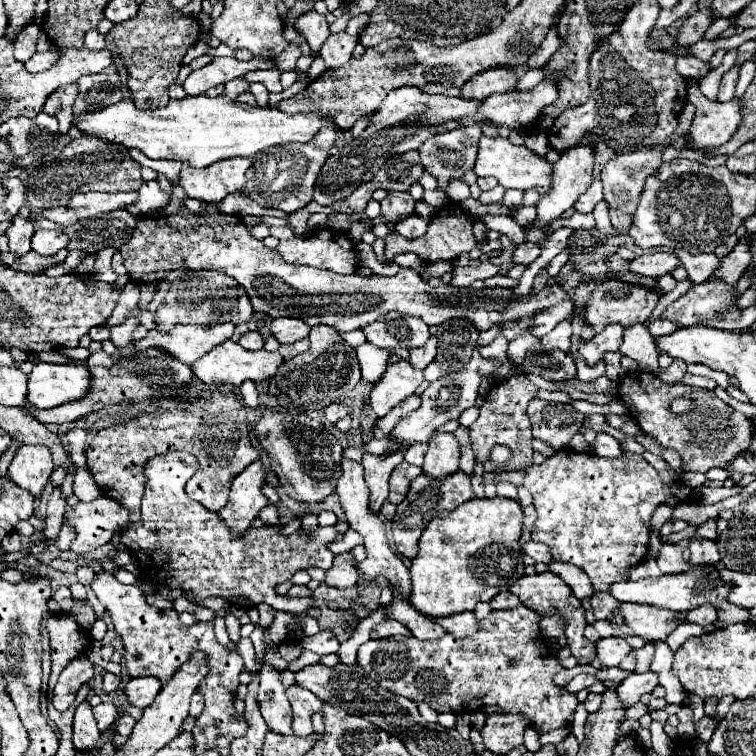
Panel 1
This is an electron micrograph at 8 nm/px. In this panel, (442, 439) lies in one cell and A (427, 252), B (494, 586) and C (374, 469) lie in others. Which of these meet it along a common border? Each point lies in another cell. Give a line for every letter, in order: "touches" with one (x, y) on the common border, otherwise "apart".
A: apart
B: apart
C: apart

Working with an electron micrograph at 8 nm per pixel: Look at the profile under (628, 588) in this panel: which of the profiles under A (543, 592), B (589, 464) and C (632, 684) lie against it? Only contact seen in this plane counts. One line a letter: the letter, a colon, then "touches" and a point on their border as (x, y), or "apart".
A: apart
B: touches (614, 582)
C: apart

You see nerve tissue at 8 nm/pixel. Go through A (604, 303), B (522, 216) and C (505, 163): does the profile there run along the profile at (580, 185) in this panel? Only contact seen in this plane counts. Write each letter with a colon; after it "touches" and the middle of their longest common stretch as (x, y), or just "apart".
A: apart
B: touches (535, 216)
C: touches (550, 181)

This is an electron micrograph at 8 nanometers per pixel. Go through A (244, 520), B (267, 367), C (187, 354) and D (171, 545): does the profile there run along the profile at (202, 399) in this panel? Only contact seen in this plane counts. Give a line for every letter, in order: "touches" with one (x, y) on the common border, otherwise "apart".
A: touches (232, 482)
B: touches (229, 388)
C: apart
D: touches (183, 485)

